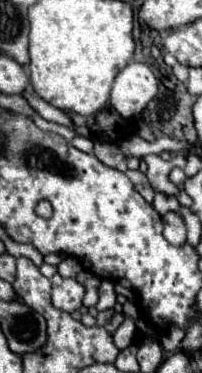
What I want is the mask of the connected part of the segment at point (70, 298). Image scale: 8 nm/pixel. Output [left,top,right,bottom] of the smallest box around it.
[53,275,85,311]

